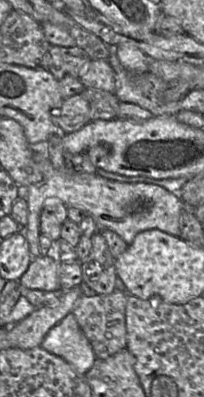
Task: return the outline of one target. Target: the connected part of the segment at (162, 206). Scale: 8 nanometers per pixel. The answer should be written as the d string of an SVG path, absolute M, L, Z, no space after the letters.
M34 153L34 161L43 175L42 180L28 187L20 187L20 196L23 196L28 203L29 214L24 235L33 258L41 256L40 215L45 200L52 197L59 198L69 208L82 210L94 219L100 230L114 231L128 245L138 233L149 229L159 229L179 237L180 216L185 204L178 194L150 183L123 183L87 173L68 175L54 168L49 156L42 156L39 153Z

